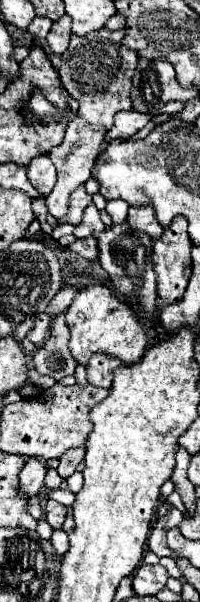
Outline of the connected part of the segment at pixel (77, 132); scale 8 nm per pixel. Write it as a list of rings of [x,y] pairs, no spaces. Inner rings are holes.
[[[96,30],[86,36],[72,36],[68,50],[62,54],[62,64],[58,68],[62,86],[66,92],[80,102],[78,118],[74,118],[68,128],[64,142],[50,150],[50,160],[58,170],[58,182],[50,196],[46,196],[48,212],[54,218],[62,218],[68,212],[68,196],[90,178],[92,166],[98,156],[100,142],[108,128],[112,126],[112,118],[120,110],[130,110],[130,88],[132,74],[138,64],[138,54],[122,44],[124,30]]]

